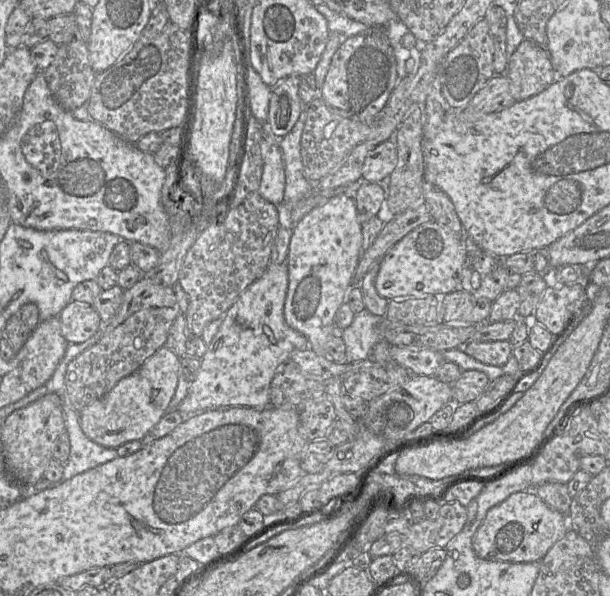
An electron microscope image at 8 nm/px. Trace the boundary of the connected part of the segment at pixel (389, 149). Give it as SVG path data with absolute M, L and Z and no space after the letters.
M390 140L384 141L366 156L362 167L362 180L378 183L392 173L396 164L397 147L395 143Z

